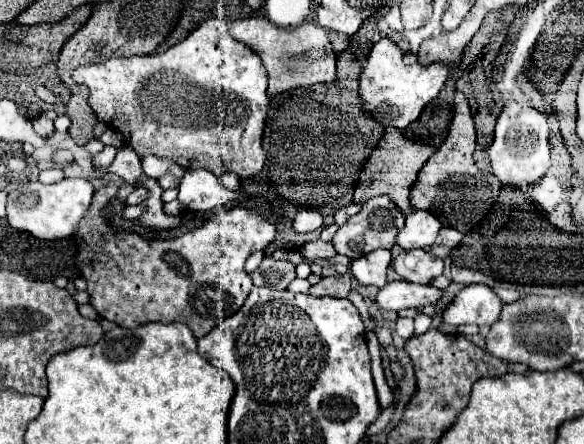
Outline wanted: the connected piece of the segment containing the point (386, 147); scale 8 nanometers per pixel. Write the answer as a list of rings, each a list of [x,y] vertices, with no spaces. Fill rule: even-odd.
[[[385,128],[381,142],[375,146],[369,160],[361,168],[359,182],[353,192],[353,204],[365,204],[369,198],[385,194],[395,202],[397,208],[401,208],[403,214],[407,214],[411,210],[409,208],[409,188],[411,188],[413,180],[417,178],[417,172],[421,170],[421,166],[427,162],[429,154],[433,154],[433,152],[435,152],[435,148],[407,140],[401,132],[397,132],[397,128]]]

